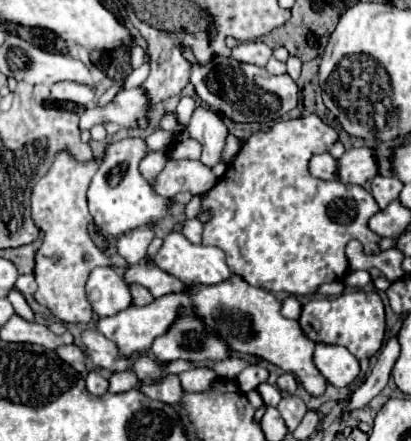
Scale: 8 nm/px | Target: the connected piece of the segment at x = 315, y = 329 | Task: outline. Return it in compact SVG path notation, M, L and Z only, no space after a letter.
M349 291L335 299L311 299L303 305L299 325L303 333L315 343L329 343L347 347L357 359L375 355L385 337L385 307L377 291Z

